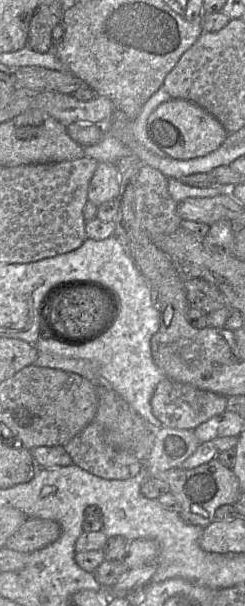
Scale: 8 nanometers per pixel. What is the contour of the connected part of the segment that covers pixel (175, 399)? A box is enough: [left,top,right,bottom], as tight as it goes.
[150,377,227,430]

